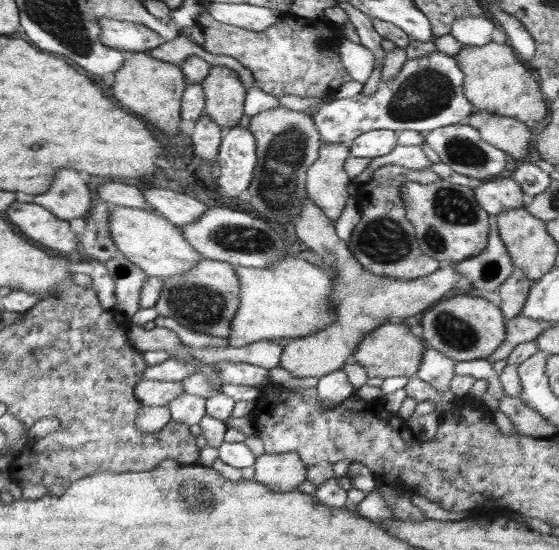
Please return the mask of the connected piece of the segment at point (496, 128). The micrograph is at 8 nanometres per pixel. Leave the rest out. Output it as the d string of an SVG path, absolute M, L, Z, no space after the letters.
M473 110L463 123L477 129L482 140L503 150L508 157L521 160L528 156L529 142L534 137L523 122L483 110Z

